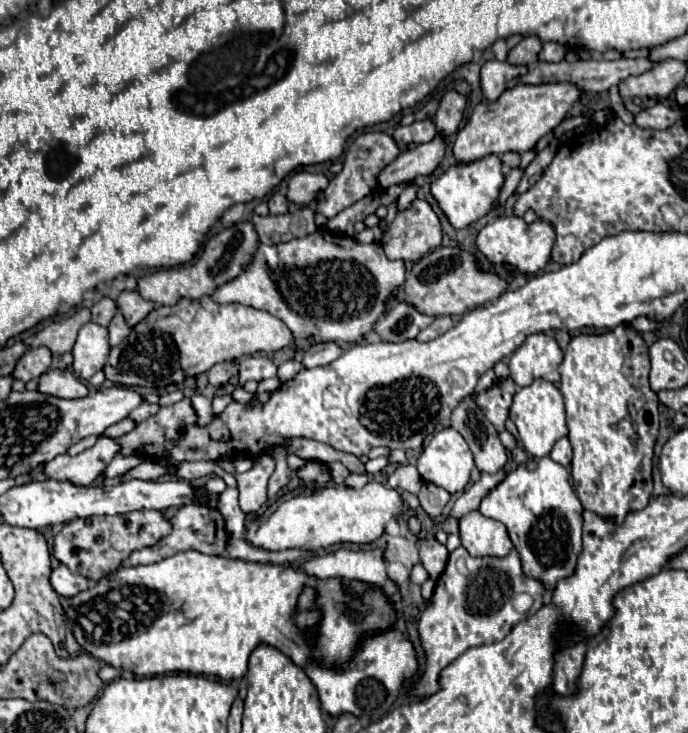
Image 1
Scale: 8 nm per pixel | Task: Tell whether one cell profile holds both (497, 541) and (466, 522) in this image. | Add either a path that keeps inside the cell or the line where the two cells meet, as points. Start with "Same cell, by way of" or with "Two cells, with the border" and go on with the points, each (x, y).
Same cell, by way of (499, 529)

